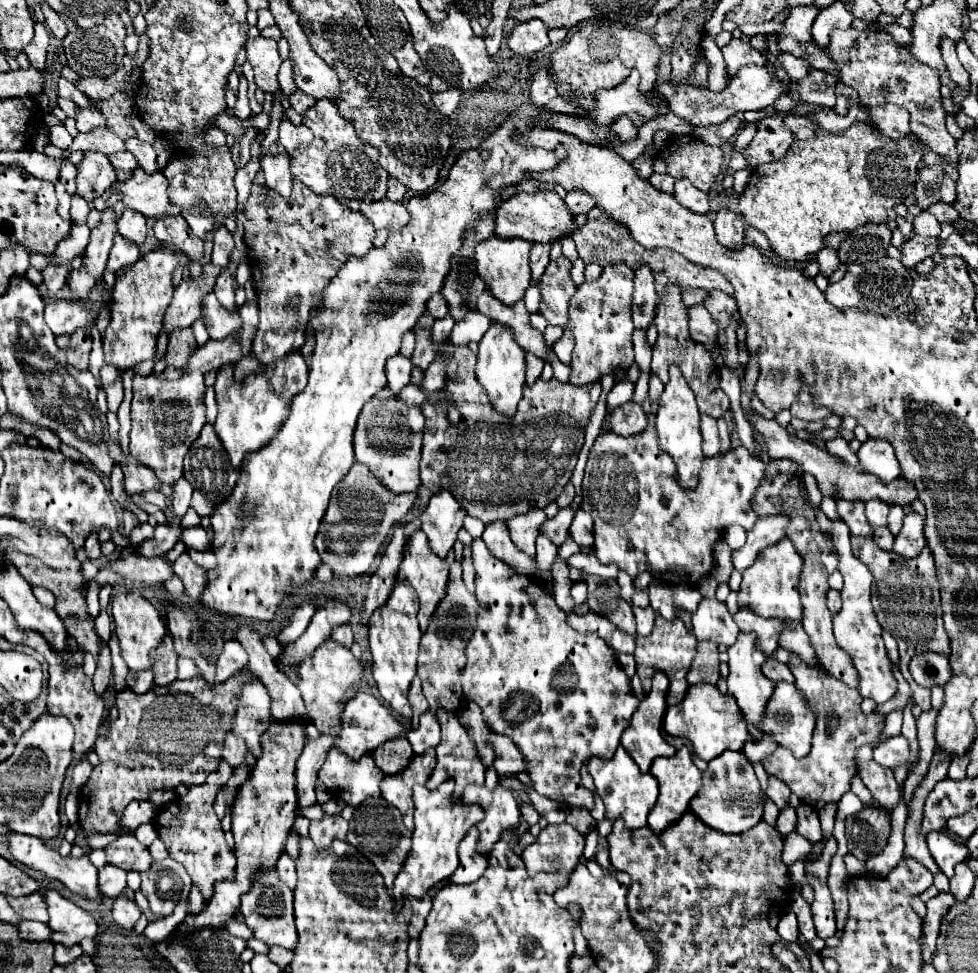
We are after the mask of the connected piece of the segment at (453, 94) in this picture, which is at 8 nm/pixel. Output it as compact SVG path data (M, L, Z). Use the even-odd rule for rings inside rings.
M447 90L447 92L439 92L439 94L433 94L433 102L437 106L437 110L449 118L453 114L453 110L457 108L459 104L459 98L461 98L461 92L457 90Z

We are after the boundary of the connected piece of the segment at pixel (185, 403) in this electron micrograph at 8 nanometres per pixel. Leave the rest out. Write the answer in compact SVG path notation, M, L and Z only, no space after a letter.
M245 302L241 306L243 328L239 340L207 340L203 346L193 350L185 370L167 368L161 374L151 374L148 377L133 376L133 402L131 402L131 432L129 432L129 450L131 456L141 464L153 468L153 472L165 484L175 484L183 474L183 458L199 436L205 420L205 402L203 402L203 374L215 368L221 368L229 362L237 362L241 356L251 354L251 340L257 328L257 302Z

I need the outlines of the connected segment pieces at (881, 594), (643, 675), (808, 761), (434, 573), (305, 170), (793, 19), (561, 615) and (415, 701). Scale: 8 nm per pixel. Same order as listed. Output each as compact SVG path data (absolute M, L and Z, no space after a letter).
M837 498L837 512L841 516L841 520L845 520L845 524L849 526L853 538L853 552L859 560L863 560L867 564L867 568L873 572L873 594L871 594L871 602L873 608L879 616L879 624L893 634L893 638L899 644L899 670L903 674L903 678L909 682L911 692L913 692L913 702L917 706L921 706L923 712L931 710L931 692L927 688L921 688L913 682L913 678L909 676L907 664L911 660L913 654L917 652L925 652L925 650L949 650L949 638L947 632L943 628L943 618L941 618L941 600L939 600L939 580L935 574L935 566L933 566L933 556L931 550L925 548L917 558L901 558L895 552L887 552L881 550L875 542L873 542L873 528L867 524L865 520L865 510L863 510L863 502L845 502L841 498Z
M657 616L653 632L647 638L637 638L637 650L633 654L635 662L637 662L637 674L643 680L643 690L647 692L649 684L651 684L651 676L657 670L663 670L667 674L667 678L671 680L669 694L667 694L667 704L669 706L679 704L683 700L687 688L689 688L687 672L689 672L689 666L693 662L695 648L697 648L697 638L693 638L693 632L683 624L683 620L677 618L677 620L669 622L669 620L661 618L661 616Z
M801 660L787 664L799 684L801 690L805 690L811 708L817 714L817 726L815 726L815 738L813 748L805 758L793 758L790 750L778 746L778 748L763 762L767 774L783 780L791 792L795 792L801 802L813 806L817 812L825 808L829 802L841 800L841 796L851 788L851 778L857 774L855 754L863 744L877 742L883 730L883 716L879 714L863 714L861 712L861 696L857 690L837 684L833 676L825 676L803 664Z
M415 530L413 536L409 538L409 542L403 548L403 558L399 564L399 572L397 578L405 578L411 582L411 586L417 590L421 608L419 608L419 626L421 630L427 628L427 620L433 614L435 606L439 604L439 600L445 596L445 584L447 584L447 576L449 576L449 566L455 560L455 552L449 550L449 554L445 558L439 558L427 544L427 536L423 534L423 530Z
M317 100L317 104L303 114L303 124L313 130L315 140L321 144L317 152L295 152L291 156L291 172L305 186L309 186L315 194L331 194L351 208L361 202L381 200L387 194L389 174L379 164L379 150L357 138L353 124L341 118L341 112L331 100Z
M797 6L791 10L785 26L779 30L779 46L781 50L795 54L799 58L807 58L813 68L829 70L831 74L841 74L837 70L837 62L829 54L829 48L821 50L811 38L811 26L819 14L817 6Z
M481 538L471 544L475 562L477 600L481 602L477 628L467 644L467 664L459 678L463 696L481 706L489 728L509 736L527 760L527 772L539 794L559 802L593 810L593 794L581 784L579 768L587 756L611 758L619 746L623 730L629 726L639 700L633 696L631 684L609 646L597 634L581 634L567 622L567 614L555 604L553 594L535 576L523 576L509 564L495 558Z
M413 678L413 682L411 682L411 688L409 688L409 704L411 704L411 708L413 708L411 724L417 726L419 716L421 716L423 712L427 712L427 708L429 708L425 696L421 694L421 682L419 682L419 678Z

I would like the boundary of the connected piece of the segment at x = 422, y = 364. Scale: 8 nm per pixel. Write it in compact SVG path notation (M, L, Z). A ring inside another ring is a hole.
M417 328L415 336L417 336L417 346L415 352L411 356L413 364L419 366L421 370L425 370L429 366L429 362L436 356L436 348L431 341L431 332L427 328Z

